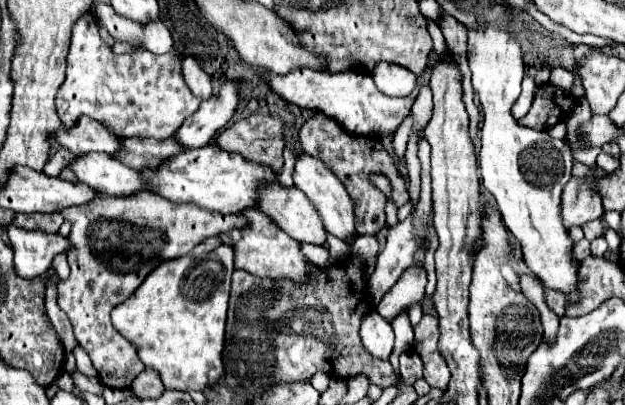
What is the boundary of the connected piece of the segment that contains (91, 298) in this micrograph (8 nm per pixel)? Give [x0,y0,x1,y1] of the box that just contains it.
[57,193,247,389]

